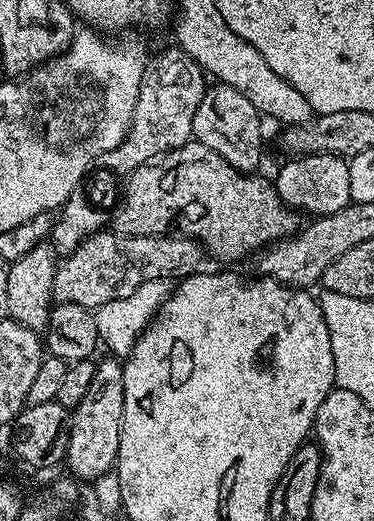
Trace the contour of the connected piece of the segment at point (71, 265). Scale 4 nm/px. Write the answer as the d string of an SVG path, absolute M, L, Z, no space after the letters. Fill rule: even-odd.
M113 230L95 232L55 267L52 296L59 304L76 302L95 310L106 302L132 294L144 282L182 278L193 273L202 256L202 245L189 236L124 236Z

